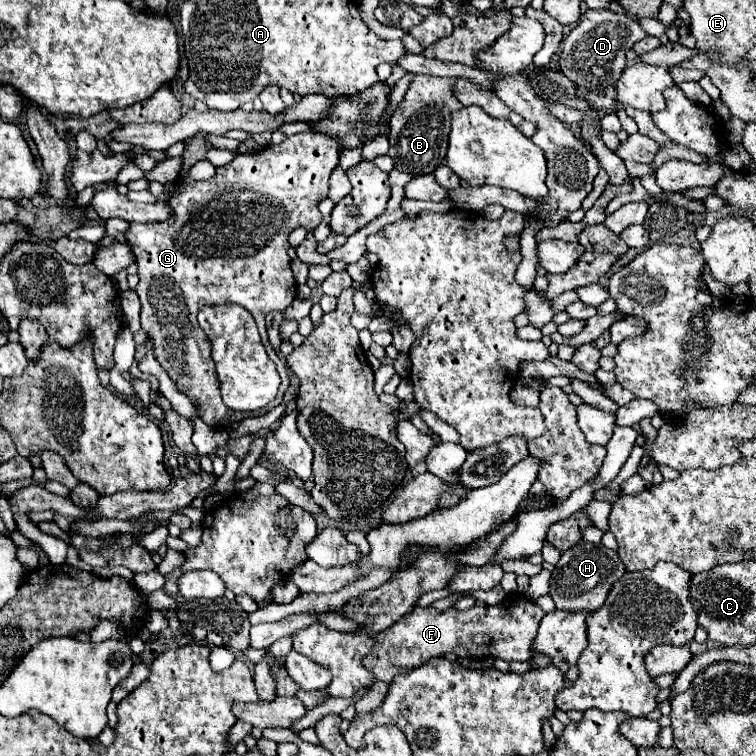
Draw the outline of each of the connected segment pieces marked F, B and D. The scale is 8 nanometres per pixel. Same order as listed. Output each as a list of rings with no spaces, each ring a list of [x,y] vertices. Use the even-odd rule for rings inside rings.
[[[512,594],[498,606],[474,606],[470,610],[450,608],[436,612],[432,606],[416,606],[410,614],[404,614],[392,628],[374,636],[376,644],[372,652],[364,656],[364,668],[376,676],[376,680],[392,682],[394,676],[410,672],[424,664],[428,658],[444,656],[448,652],[466,658],[502,658],[506,662],[526,662],[532,656],[532,640],[536,638],[544,610],[524,594]]]
[[[416,74],[410,88],[390,120],[390,158],[394,166],[412,176],[432,174],[438,166],[446,164],[446,148],[450,136],[452,112],[460,110],[460,100],[454,98],[452,84],[456,80],[440,80],[436,76]]]
[[[588,10],[562,42],[558,60],[560,70],[576,86],[588,92],[602,92],[604,96],[610,86],[618,82],[622,70],[626,68],[626,50],[630,50],[634,42],[642,40],[644,36],[646,32],[626,16],[620,16],[612,10]]]

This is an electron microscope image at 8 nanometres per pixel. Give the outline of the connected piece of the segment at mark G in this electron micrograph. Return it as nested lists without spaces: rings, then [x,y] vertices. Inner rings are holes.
[[[316,132],[294,134],[288,136],[284,142],[270,144],[258,152],[238,154],[230,164],[220,166],[214,178],[196,182],[186,178],[184,170],[188,170],[194,162],[204,158],[204,134],[196,134],[186,142],[188,148],[182,154],[184,158],[182,176],[176,180],[176,186],[180,190],[178,196],[170,200],[174,216],[166,222],[130,224],[130,230],[126,232],[126,240],[132,244],[138,264],[138,276],[140,276],[140,282],[136,286],[136,294],[140,296],[142,302],[140,324],[146,336],[154,344],[154,356],[164,368],[164,372],[172,378],[178,392],[196,400],[196,414],[204,420],[204,424],[216,428],[222,424],[236,424],[248,416],[266,414],[270,408],[278,406],[284,398],[284,392],[290,382],[288,368],[286,362],[278,358],[278,354],[268,342],[266,314],[274,310],[280,312],[286,310],[286,306],[290,306],[292,300],[296,298],[296,280],[292,278],[290,258],[288,258],[288,248],[290,248],[288,236],[292,230],[300,226],[312,232],[322,222],[318,204],[328,198],[328,188],[330,188],[328,178],[330,172],[338,166],[340,148],[334,140],[330,140],[330,136],[324,134],[316,134]],[[214,304],[240,304],[242,308],[246,308],[254,316],[266,352],[278,368],[278,374],[282,378],[278,398],[272,404],[268,404],[262,412],[236,412],[222,402],[216,366],[210,354],[210,340],[208,336],[204,336],[204,330],[198,326],[196,320],[200,308]]]

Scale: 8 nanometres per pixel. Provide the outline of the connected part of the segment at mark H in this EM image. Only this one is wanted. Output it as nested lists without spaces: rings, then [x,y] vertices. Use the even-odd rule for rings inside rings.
[[[580,540],[580,544],[574,544],[570,550],[566,550],[556,564],[550,580],[550,596],[556,602],[556,608],[560,610],[598,610],[612,590],[614,582],[626,574],[626,568],[618,556],[616,550],[608,550],[602,544],[592,544]]]

